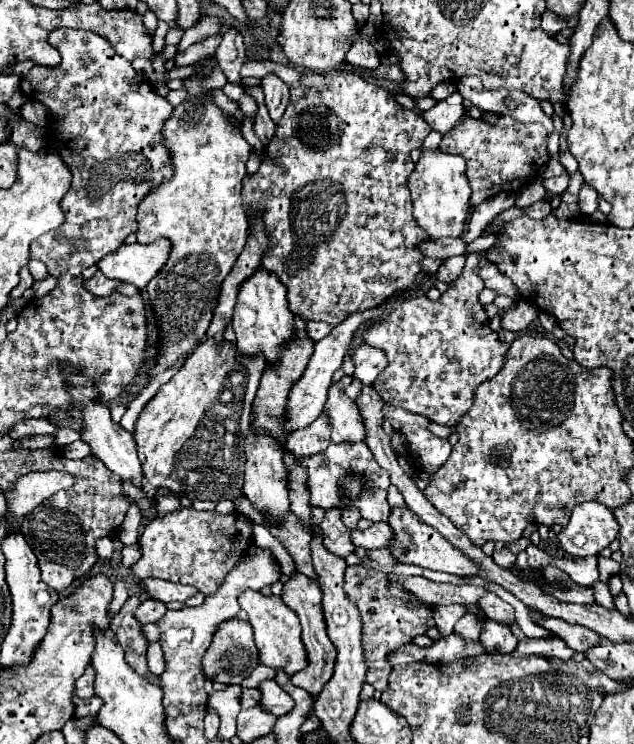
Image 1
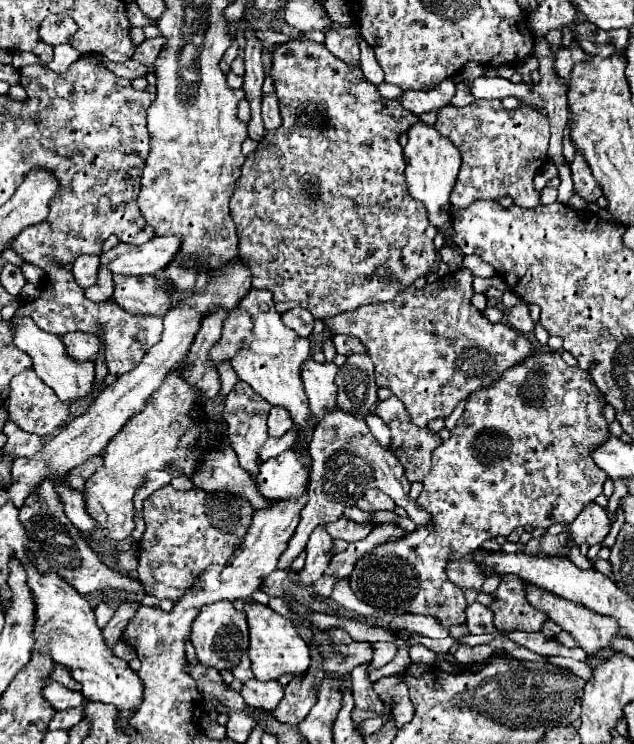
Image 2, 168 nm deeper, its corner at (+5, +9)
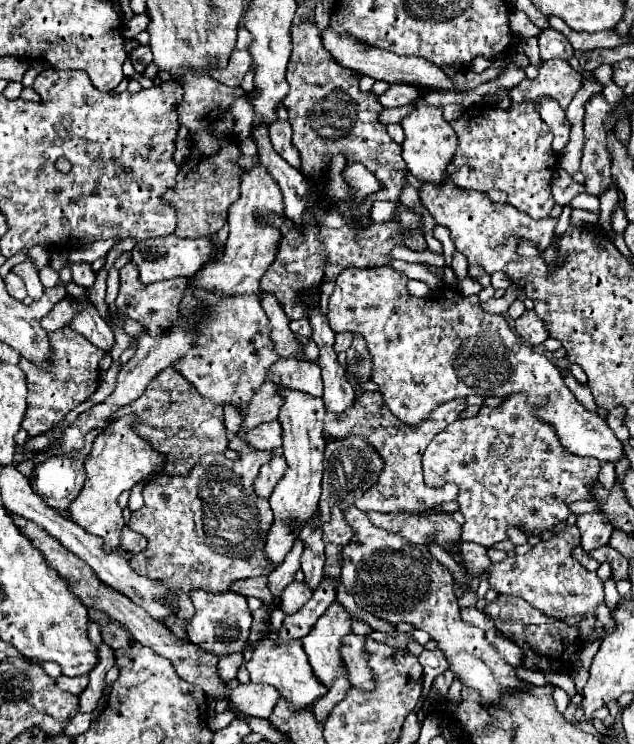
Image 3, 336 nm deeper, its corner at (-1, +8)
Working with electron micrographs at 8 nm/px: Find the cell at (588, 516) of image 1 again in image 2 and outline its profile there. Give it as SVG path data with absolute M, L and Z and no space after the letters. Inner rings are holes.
M590 503L582 509L582 513L570 523L568 533L572 535L574 543L588 543L588 545L598 545L604 541L604 537L610 531L610 521L606 511L596 505Z

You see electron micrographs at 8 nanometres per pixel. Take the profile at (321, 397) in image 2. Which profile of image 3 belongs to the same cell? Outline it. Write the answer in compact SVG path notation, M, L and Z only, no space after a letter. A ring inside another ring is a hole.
M278 360L270 368L270 380L282 382L284 386L290 386L294 390L302 390L310 396L322 396L322 376L318 362L308 360Z

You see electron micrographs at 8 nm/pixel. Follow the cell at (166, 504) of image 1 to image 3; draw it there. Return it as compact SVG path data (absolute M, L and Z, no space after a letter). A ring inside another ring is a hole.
M128 526L122 530L122 544L120 544L122 550L137 554L146 548L146 544L148 544L148 540L142 534L130 530Z

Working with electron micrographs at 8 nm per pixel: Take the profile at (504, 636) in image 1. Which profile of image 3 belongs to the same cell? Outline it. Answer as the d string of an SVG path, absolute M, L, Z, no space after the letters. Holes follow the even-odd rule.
M462 608L462 620L464 620L464 622L470 622L470 624L474 624L474 626L478 626L478 628L482 628L484 632L490 630L490 628L494 628L494 620L488 618L488 616L486 616L482 610L478 610L478 608Z

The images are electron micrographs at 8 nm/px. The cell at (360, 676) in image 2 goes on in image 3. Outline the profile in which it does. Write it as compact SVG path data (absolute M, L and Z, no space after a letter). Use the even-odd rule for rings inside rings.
M350 634L346 638L346 646L342 646L342 658L346 658L346 668L350 674L350 682L354 688L360 688L364 692L374 690L374 672L368 666L368 654L364 650L364 636Z

